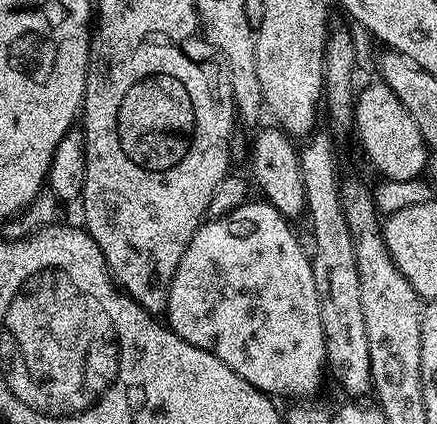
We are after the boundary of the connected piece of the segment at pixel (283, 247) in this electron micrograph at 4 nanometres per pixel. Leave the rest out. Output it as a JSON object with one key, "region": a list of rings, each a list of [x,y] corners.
{"region":[[[248,200],[231,214],[227,214],[223,218],[204,221],[200,225],[199,232],[193,236],[191,244],[185,248],[185,256],[181,256],[181,264],[173,276],[171,287],[167,289],[165,322],[178,338],[217,356],[217,360],[221,360],[221,364],[233,368],[233,372],[237,372],[237,376],[241,376],[241,380],[245,380],[253,388],[257,388],[260,394],[274,396],[276,399],[311,400],[314,399],[311,397],[323,386],[323,374],[325,378],[327,365],[325,336],[321,328],[321,308],[317,300],[317,284],[313,284],[311,260],[308,251],[305,252],[299,247],[299,238],[291,231],[292,223],[279,214],[277,208],[273,208],[267,201],[258,201]]]}

